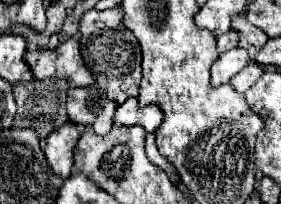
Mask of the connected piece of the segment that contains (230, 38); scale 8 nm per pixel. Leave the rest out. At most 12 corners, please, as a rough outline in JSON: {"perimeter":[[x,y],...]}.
{"perimeter":[[236,31],[220,35],[216,39],[218,55],[236,47]]}

